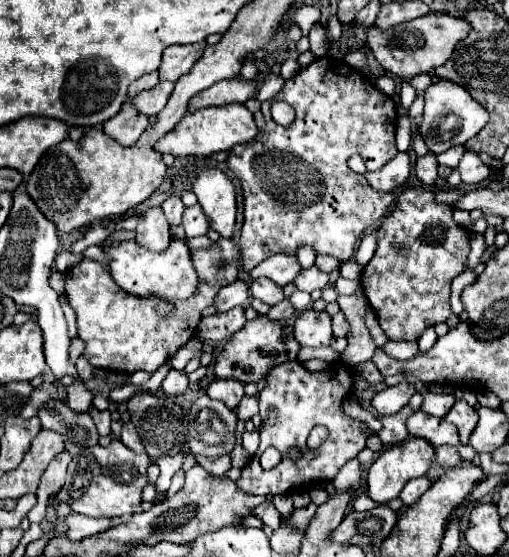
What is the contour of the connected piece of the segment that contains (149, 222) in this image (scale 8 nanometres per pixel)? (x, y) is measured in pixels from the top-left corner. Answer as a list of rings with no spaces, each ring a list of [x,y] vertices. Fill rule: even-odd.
[[[151,207],[137,227],[137,243],[151,251],[165,251],[165,245],[169,245],[169,241],[169,223],[161,207]]]

